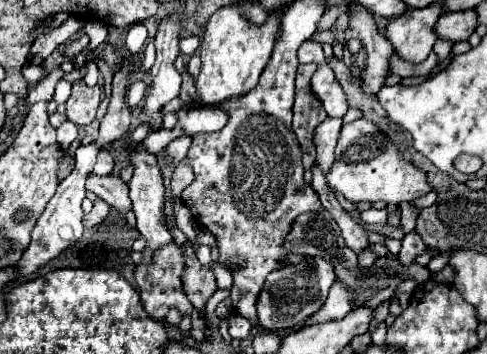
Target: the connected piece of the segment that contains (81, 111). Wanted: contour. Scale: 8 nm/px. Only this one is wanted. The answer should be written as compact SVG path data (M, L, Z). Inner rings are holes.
M78 80L72 84L72 96L66 102L66 116L70 122L84 126L90 124L96 118L98 104L102 100L102 88L100 86L86 86L84 80Z

